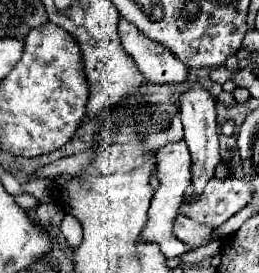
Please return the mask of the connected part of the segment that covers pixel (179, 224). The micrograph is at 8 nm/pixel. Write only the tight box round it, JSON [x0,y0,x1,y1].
[175,215,215,249]

